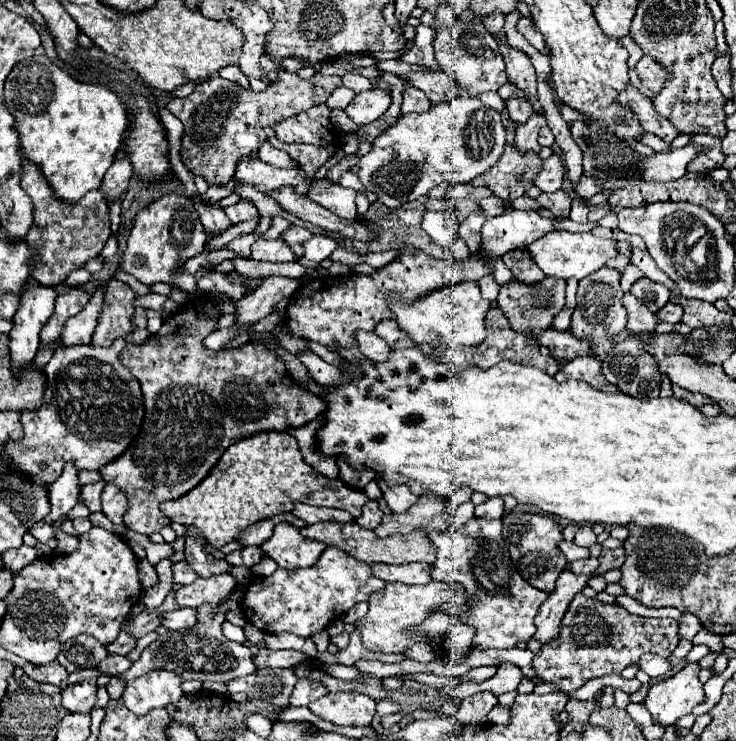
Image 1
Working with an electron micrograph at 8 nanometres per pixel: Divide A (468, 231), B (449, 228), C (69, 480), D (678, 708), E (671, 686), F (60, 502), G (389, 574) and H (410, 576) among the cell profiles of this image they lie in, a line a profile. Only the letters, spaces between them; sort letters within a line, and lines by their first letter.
A
B
C F
D E
G H

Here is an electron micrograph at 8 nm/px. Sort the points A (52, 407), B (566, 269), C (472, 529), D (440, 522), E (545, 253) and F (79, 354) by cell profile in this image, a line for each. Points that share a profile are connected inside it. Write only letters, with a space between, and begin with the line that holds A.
A F
B E
C
D

